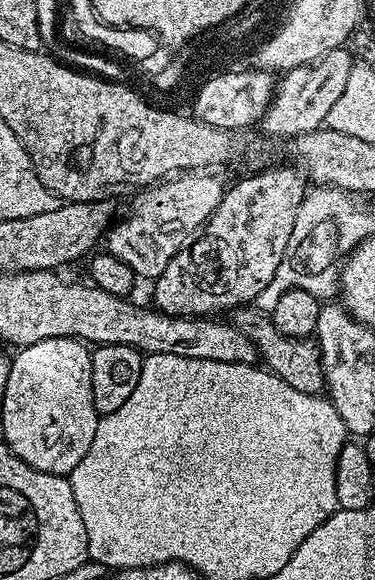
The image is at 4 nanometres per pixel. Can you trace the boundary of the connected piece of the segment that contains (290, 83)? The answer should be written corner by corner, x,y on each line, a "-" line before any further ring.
340,48
325,52
325,56
306,68
286,71
278,79
271,107
262,116
261,127
264,132
275,138
290,140
299,134
320,129
327,121
330,108
340,99
348,83
350,70
356,63
350,49

